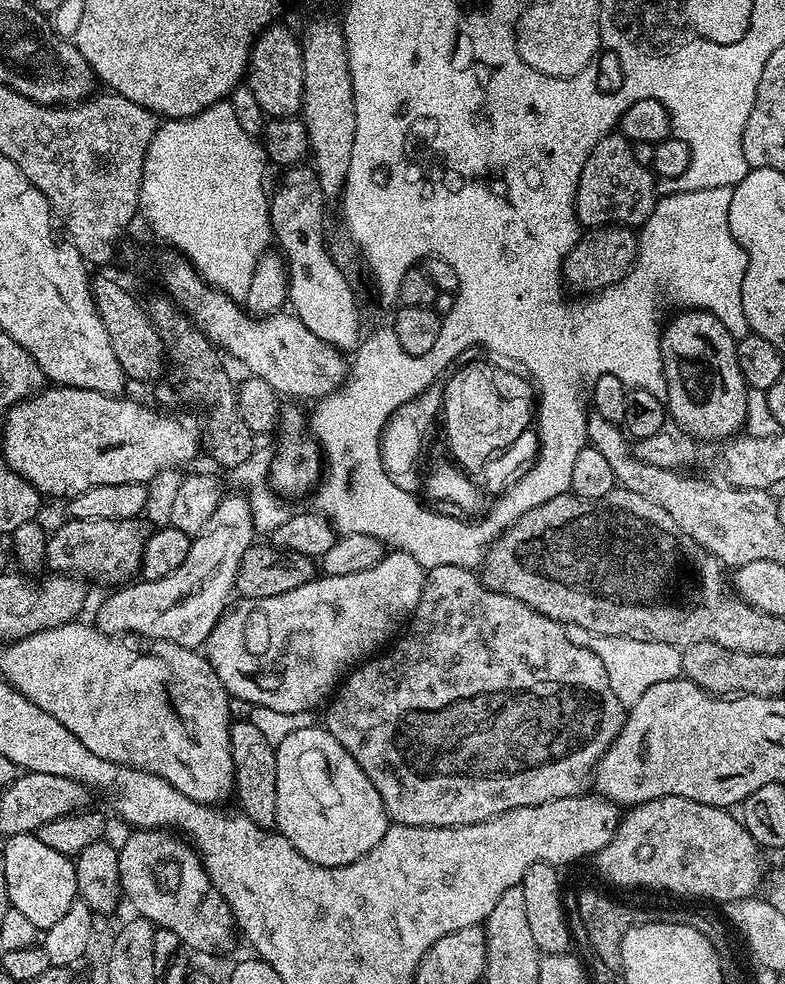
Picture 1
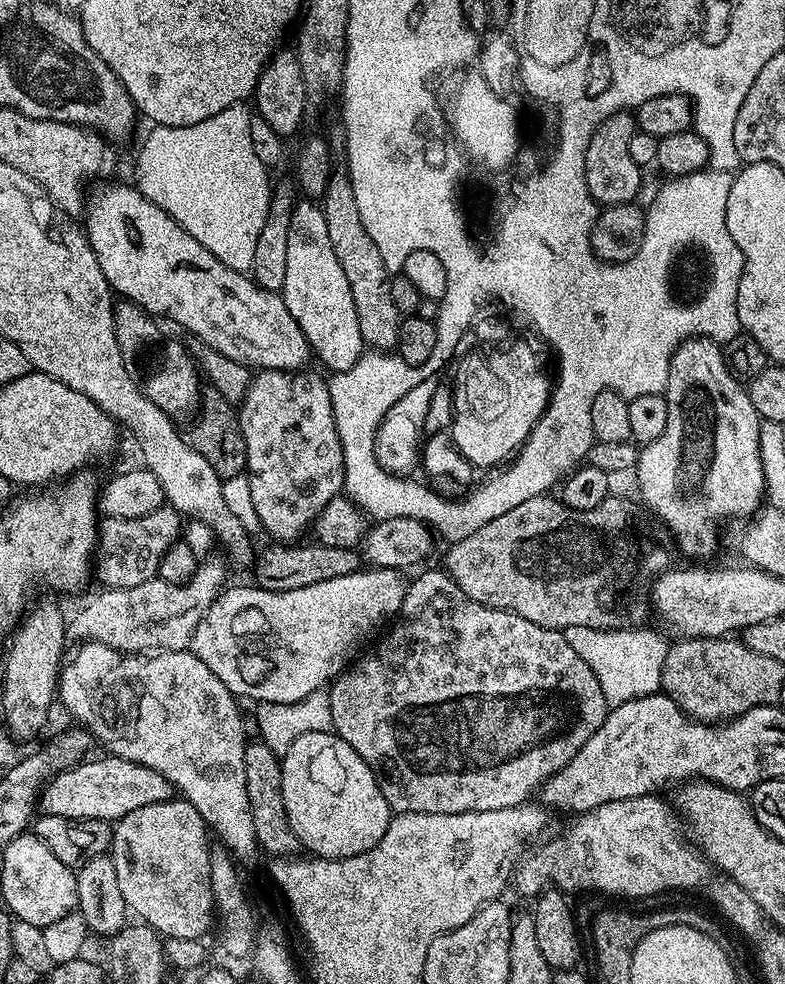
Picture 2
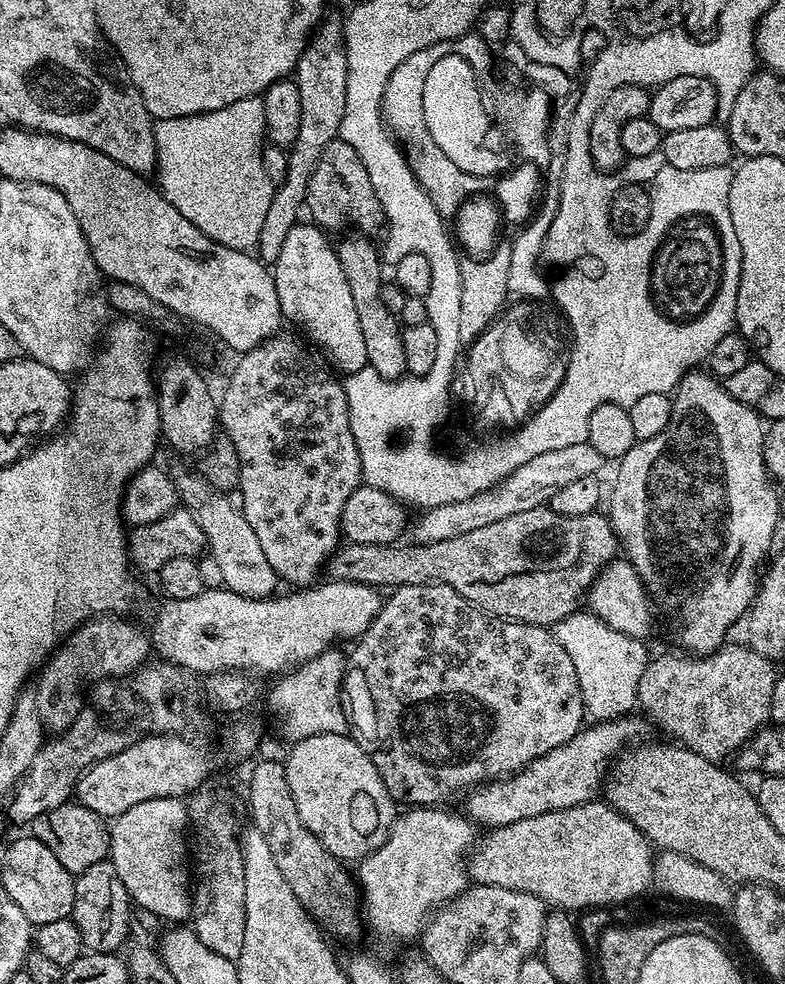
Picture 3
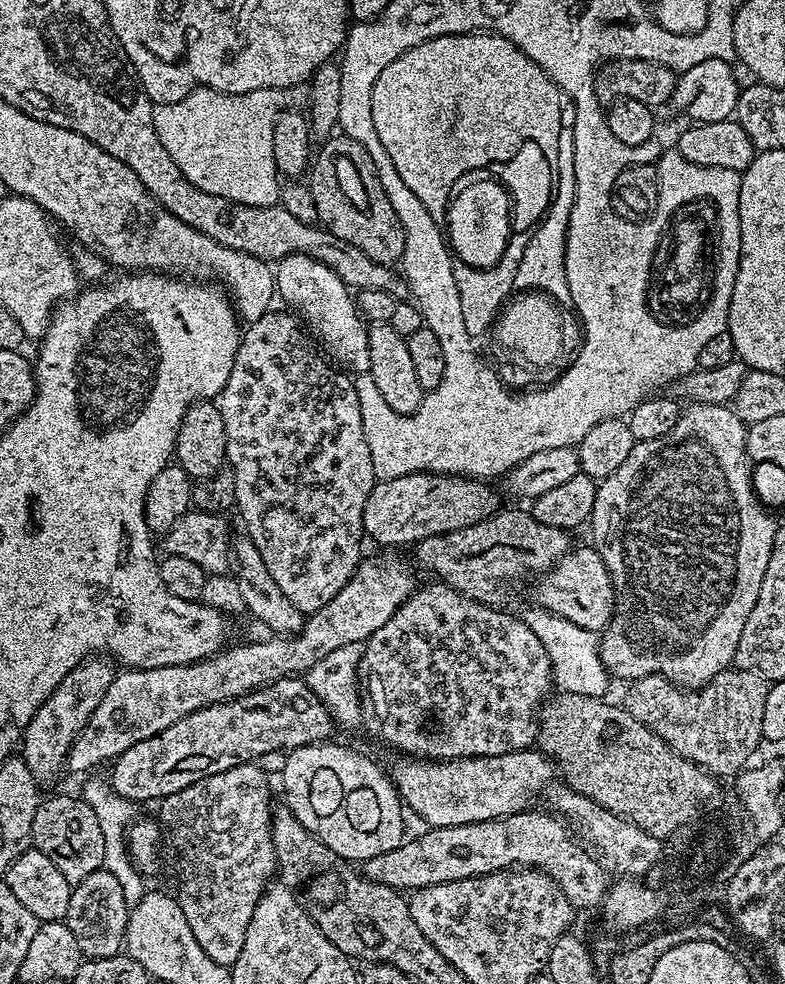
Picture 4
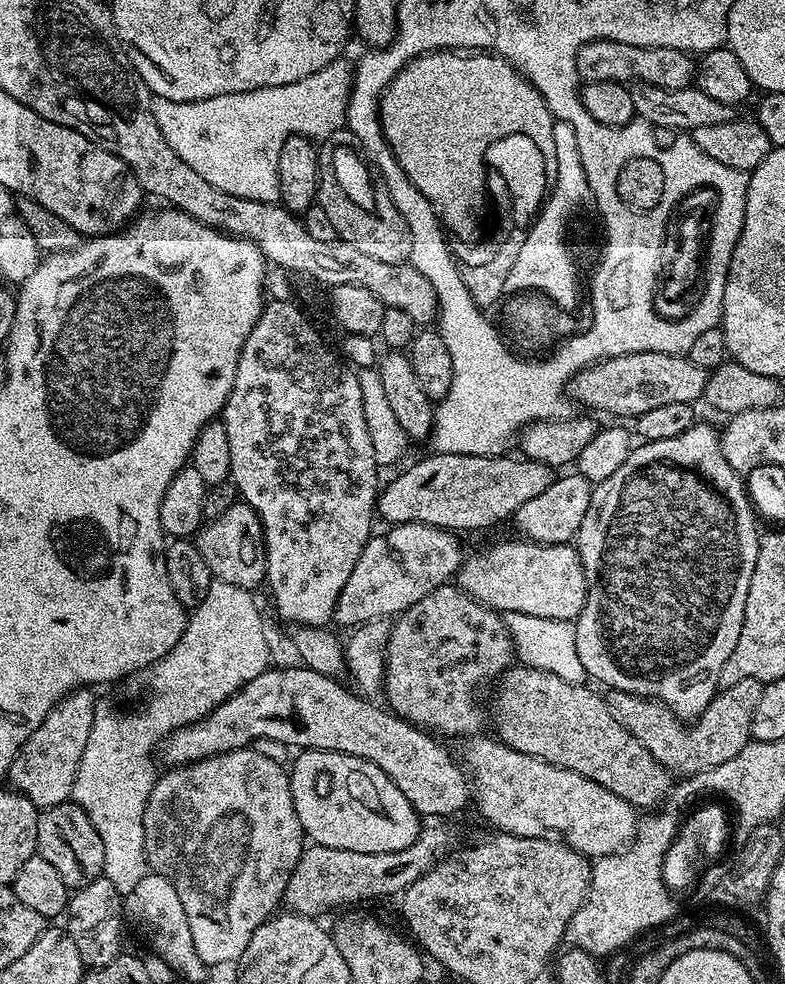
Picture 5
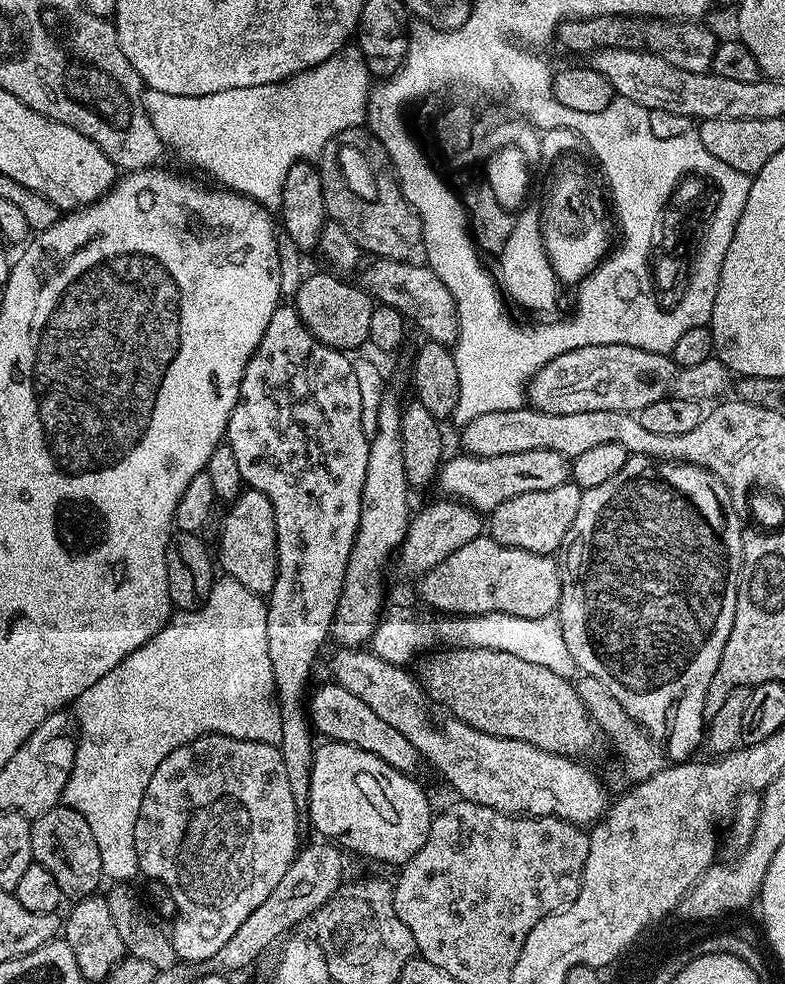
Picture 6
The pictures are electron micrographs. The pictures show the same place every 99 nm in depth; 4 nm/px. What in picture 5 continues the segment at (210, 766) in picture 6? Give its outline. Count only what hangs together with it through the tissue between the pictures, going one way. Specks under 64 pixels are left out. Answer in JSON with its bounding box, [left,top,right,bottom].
[142,747,306,966]

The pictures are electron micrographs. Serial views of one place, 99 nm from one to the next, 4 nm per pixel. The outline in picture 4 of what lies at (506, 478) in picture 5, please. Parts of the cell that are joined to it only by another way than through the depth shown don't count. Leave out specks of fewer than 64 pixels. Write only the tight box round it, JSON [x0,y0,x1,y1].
[362,472,501,544]

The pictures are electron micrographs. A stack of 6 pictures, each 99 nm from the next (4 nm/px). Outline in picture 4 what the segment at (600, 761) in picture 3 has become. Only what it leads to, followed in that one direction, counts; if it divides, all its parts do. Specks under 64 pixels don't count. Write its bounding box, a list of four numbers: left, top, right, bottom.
[390,750,558,828]

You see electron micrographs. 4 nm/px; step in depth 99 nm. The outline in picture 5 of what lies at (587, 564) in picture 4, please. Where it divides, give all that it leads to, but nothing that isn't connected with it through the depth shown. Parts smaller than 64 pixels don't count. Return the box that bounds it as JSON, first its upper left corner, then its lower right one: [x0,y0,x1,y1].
[458,539,588,621]

